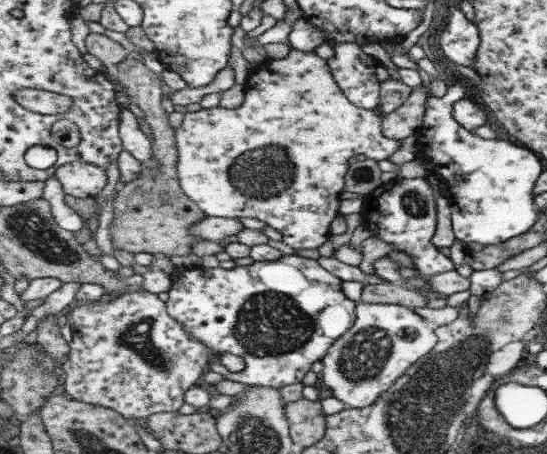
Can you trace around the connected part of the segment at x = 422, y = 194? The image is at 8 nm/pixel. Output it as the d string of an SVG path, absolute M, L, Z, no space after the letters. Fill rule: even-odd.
M427 177L422 178L395 178L390 182L384 183L365 197L363 201L363 224L374 233L375 237L384 239L387 243L394 243L396 249L404 251L413 256L416 269L420 276L416 278L403 278L400 282L406 283L406 287L417 293L422 293L429 298L430 307L441 309L449 305L448 297L441 298L440 291L435 291L434 285L426 280L430 275L439 275L458 269L458 266L449 255L448 251L435 247L433 237L437 231L437 199L435 191L431 187L431 182Z

